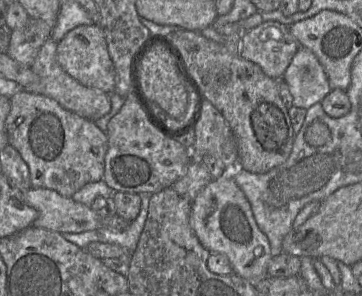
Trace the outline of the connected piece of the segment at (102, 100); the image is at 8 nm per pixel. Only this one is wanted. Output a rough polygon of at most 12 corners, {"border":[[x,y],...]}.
{"border":[[49,38],[23,90],[56,100],[91,121],[111,110],[110,95],[71,77]]}

